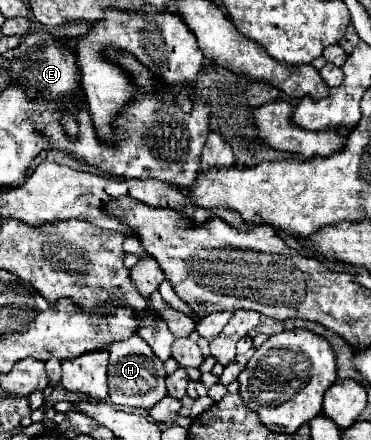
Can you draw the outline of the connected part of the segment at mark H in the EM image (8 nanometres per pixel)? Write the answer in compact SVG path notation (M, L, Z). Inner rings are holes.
M137 334L119 342L111 344L109 348L109 400L115 406L131 408L131 410L149 410L157 404L163 396L167 396L165 388L165 368L163 362L151 352L149 344L143 344L143 338Z

